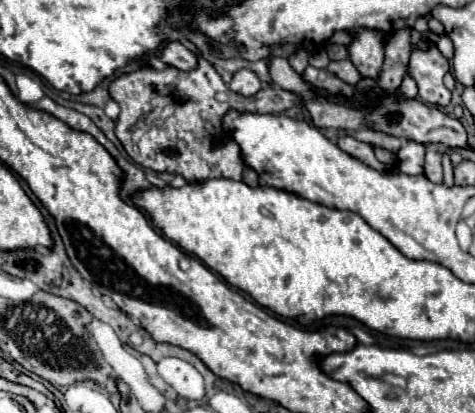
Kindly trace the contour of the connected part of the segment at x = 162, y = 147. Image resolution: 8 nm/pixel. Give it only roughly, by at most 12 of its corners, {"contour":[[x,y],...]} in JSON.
{"contour":[[199,54],[187,72],[109,84],[115,134],[143,168],[259,186],[223,116],[279,114],[297,94],[243,98]]}

